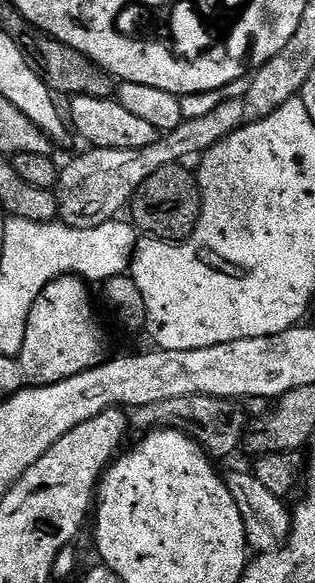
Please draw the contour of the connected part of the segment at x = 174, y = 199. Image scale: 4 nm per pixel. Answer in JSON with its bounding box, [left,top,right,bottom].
[131,163,201,242]

